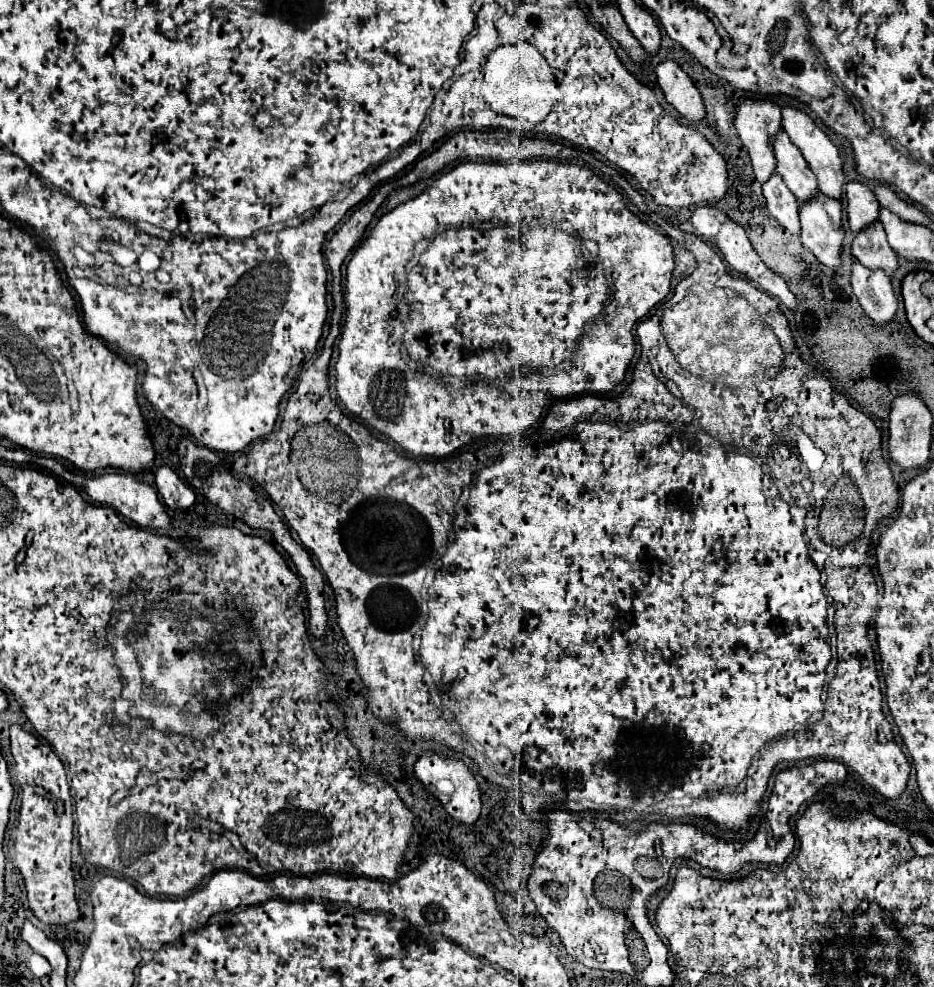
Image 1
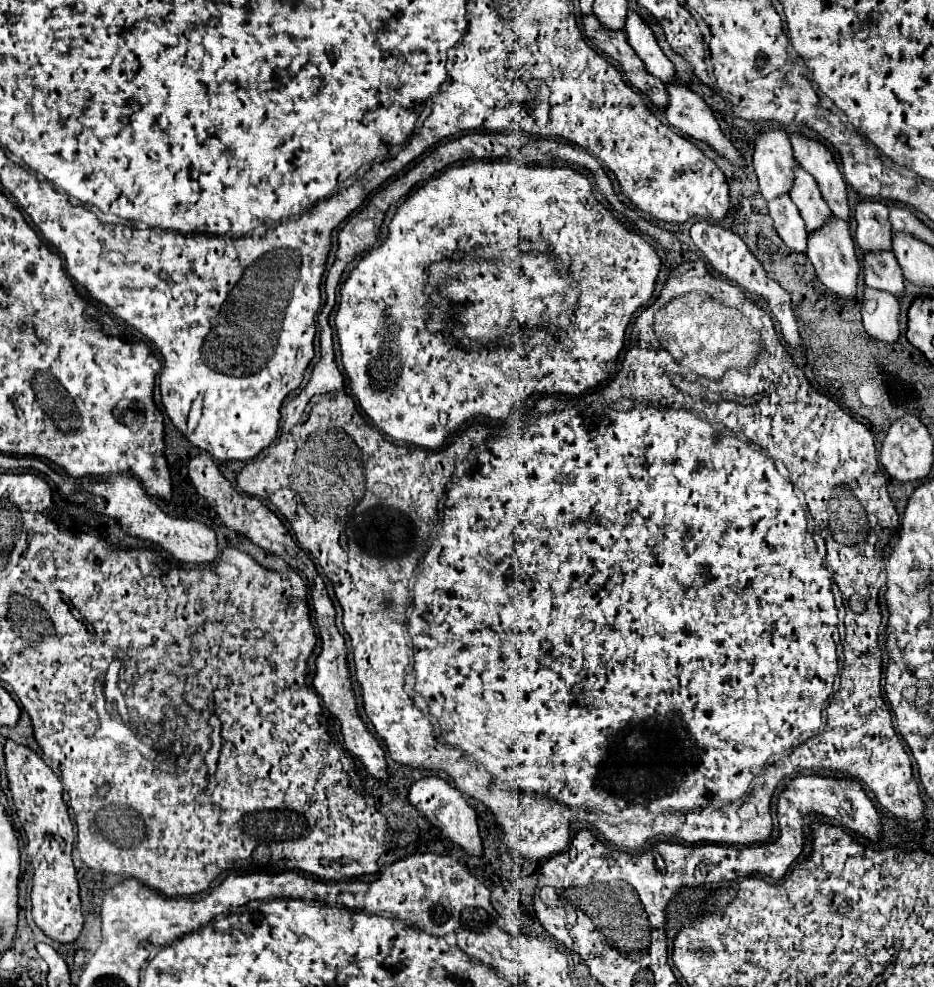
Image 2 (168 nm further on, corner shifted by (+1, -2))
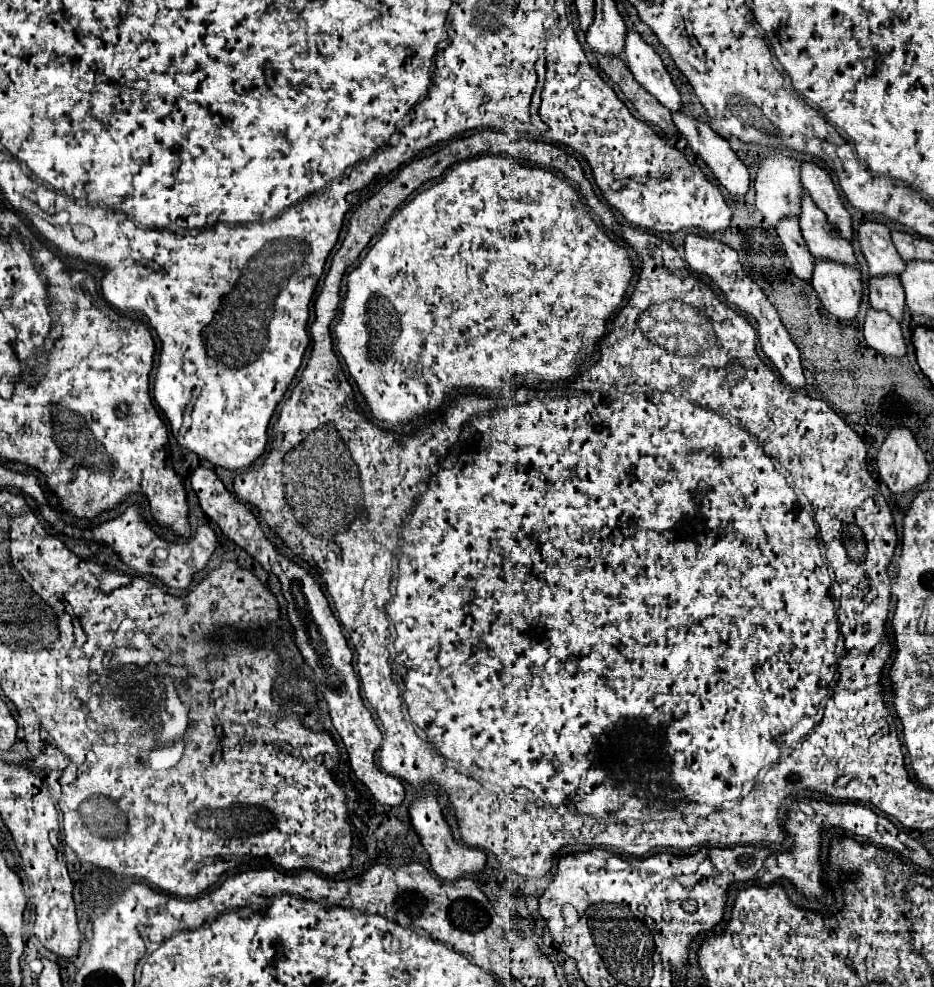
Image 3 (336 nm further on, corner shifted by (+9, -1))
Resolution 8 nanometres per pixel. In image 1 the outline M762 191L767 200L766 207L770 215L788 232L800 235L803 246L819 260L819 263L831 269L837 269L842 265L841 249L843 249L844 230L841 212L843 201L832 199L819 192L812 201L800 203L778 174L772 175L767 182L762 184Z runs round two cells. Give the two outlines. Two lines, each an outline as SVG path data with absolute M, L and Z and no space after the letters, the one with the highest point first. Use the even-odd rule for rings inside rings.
M778 174L772 175L762 184L762 191L770 215L788 232L800 235L800 202L783 182L783 178Z
M820 193L812 201L800 203L800 236L819 263L831 269L841 264L843 249L843 201Z

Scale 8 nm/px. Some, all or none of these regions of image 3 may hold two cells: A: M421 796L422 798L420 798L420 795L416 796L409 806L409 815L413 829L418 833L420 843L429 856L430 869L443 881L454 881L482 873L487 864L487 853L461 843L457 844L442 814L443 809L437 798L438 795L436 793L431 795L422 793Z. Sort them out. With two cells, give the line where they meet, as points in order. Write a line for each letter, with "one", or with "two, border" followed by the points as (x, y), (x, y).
A: one

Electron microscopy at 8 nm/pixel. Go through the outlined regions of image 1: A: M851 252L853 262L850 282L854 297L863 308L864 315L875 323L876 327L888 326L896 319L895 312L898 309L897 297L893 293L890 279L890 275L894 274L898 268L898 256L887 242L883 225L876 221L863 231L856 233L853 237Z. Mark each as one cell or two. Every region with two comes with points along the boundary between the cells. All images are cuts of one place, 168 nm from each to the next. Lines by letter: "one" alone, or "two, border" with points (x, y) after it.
A: two, border (853, 258), (868, 268), (879, 268), (890, 274)

